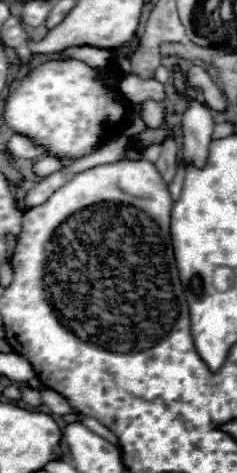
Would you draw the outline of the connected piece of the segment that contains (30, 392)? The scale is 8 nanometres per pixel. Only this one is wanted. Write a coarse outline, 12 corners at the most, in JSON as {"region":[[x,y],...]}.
{"region":[[21,388],[22,401],[35,408],[42,404],[39,391]]}

